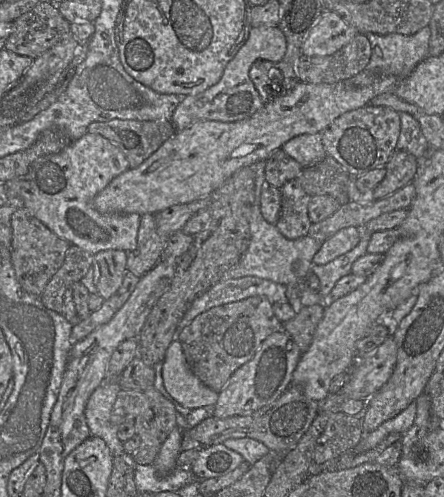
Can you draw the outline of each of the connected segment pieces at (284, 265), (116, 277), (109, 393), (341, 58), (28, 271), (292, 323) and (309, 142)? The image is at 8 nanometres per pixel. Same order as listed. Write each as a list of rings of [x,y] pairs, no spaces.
[[[254,196],[249,220],[251,239],[240,261],[229,269],[224,278],[254,276],[283,285],[299,285],[310,272],[313,257],[322,243],[309,235],[290,240],[283,236],[276,225],[267,222],[260,212],[260,196]]]
[[[103,250],[94,255],[94,283],[98,294],[109,299],[121,286],[127,271],[128,252],[123,250]]]
[[[108,370],[107,380],[105,380],[90,396],[85,410],[87,425],[91,435],[101,437],[106,442],[113,457],[128,456],[124,450],[123,443],[118,439],[118,426],[111,422],[112,409],[121,389],[122,387],[118,383],[118,378],[109,377]]]
[[[357,33],[346,46],[332,55],[307,57],[302,54],[297,63],[297,76],[306,83],[342,81],[363,71],[369,63],[371,52],[371,45],[365,34]]]
[[[25,207],[13,213],[11,229],[10,257],[17,280],[26,292],[40,297],[47,283],[63,264],[71,244],[57,236]]]
[[[322,304],[305,306],[291,320],[283,323],[283,330],[291,336],[302,354],[308,350],[324,311]]]
[[[322,133],[296,136],[287,141],[281,148],[303,168],[312,167],[327,157],[322,143]]]

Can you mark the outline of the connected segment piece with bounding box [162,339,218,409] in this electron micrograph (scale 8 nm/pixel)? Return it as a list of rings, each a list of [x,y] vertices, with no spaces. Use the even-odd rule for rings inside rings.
[[[174,339],[167,348],[162,376],[167,392],[186,408],[214,406],[217,402],[218,393],[191,372],[178,339]]]

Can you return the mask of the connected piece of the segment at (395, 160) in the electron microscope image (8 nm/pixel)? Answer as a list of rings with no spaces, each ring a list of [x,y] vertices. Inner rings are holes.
[[[395,150],[385,167],[385,178],[373,190],[375,199],[385,198],[413,182],[421,169],[421,161],[408,152]]]

